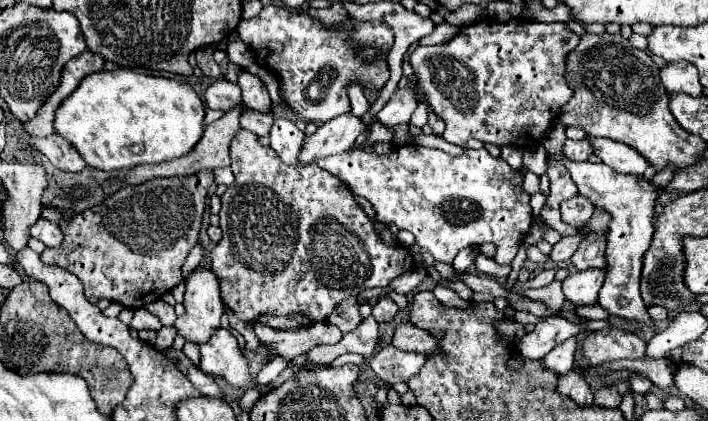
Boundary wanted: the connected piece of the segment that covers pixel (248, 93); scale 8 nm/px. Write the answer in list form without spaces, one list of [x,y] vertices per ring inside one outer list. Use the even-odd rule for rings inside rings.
[[[239,70],[239,78],[237,84],[241,88],[241,96],[243,96],[243,104],[251,110],[257,112],[271,112],[271,98],[267,88],[263,86],[259,76],[249,74],[247,70]]]

